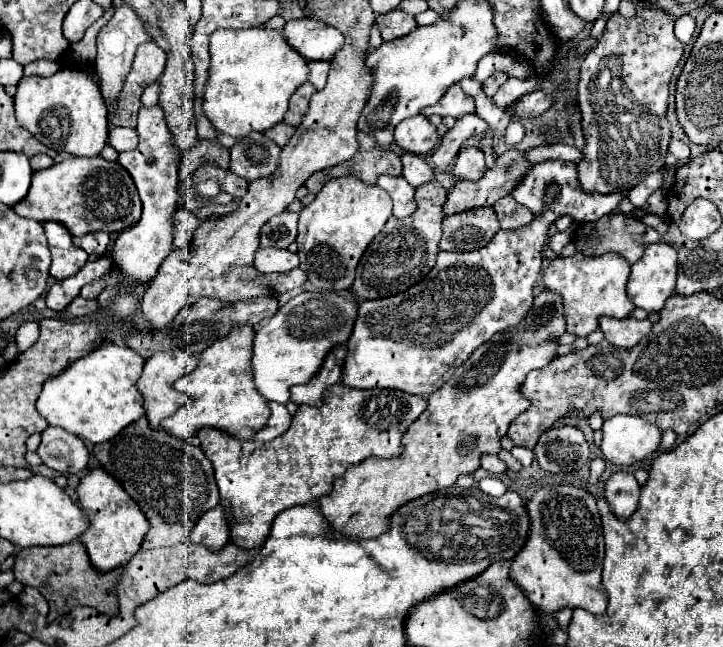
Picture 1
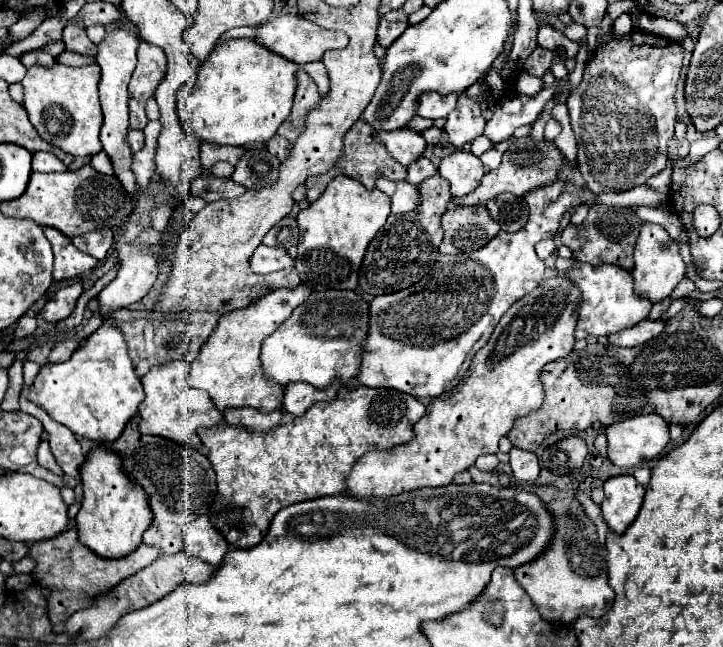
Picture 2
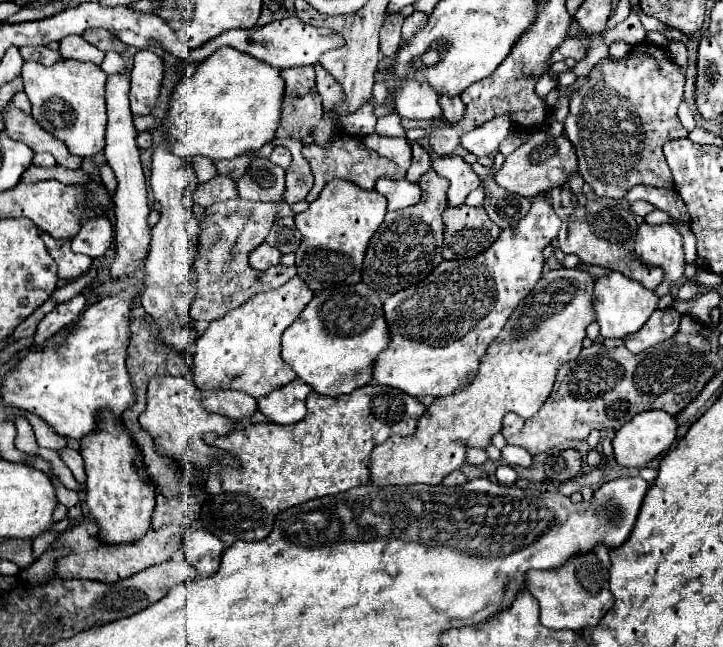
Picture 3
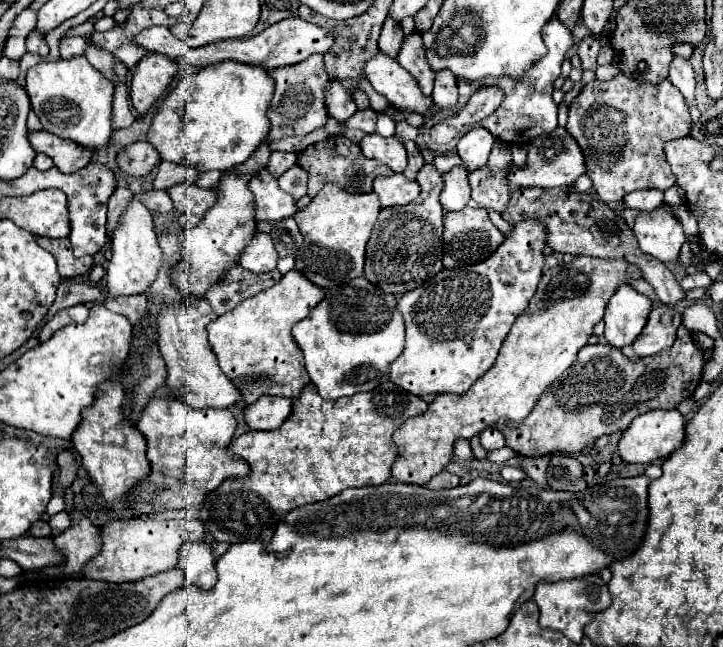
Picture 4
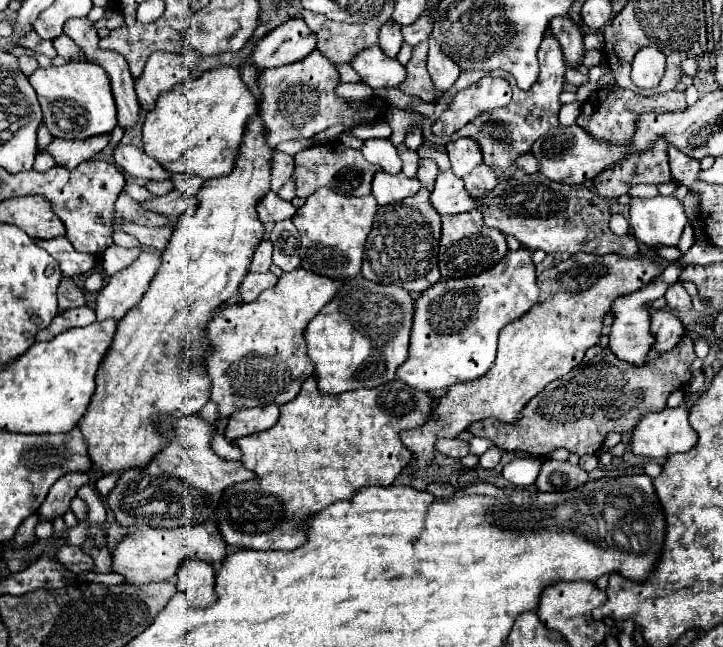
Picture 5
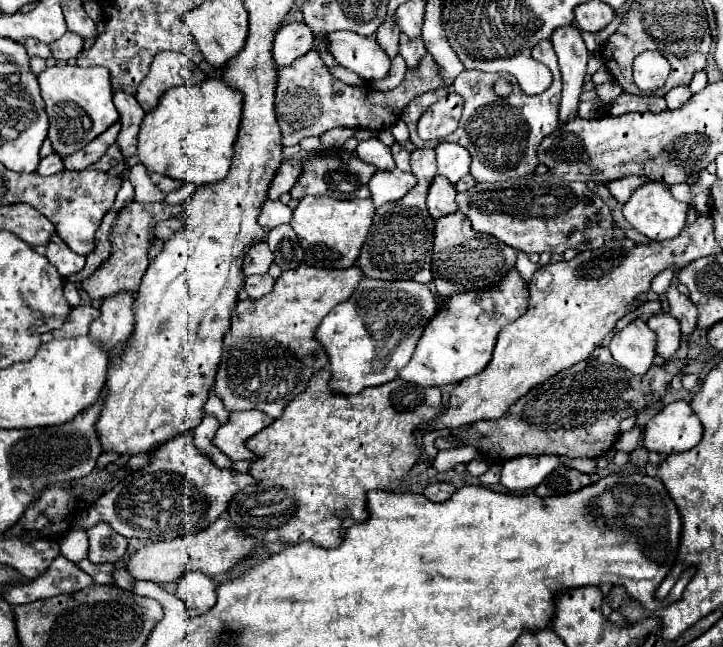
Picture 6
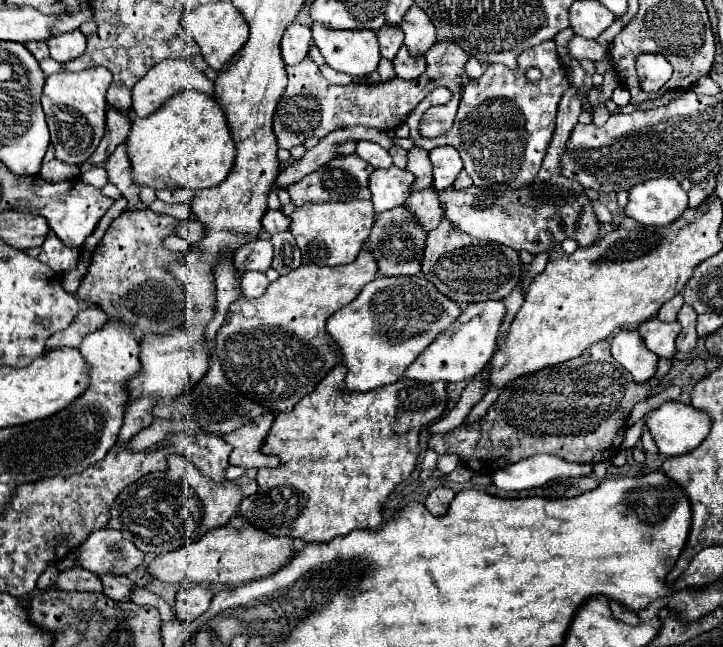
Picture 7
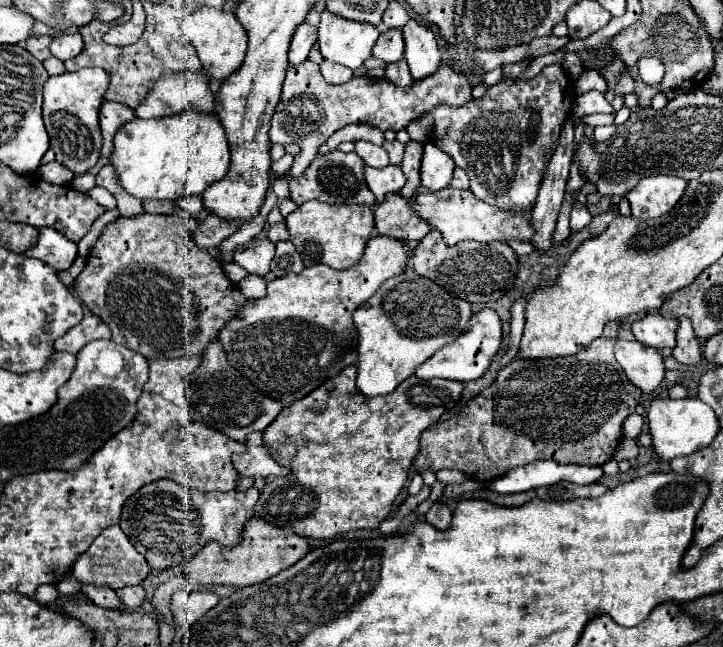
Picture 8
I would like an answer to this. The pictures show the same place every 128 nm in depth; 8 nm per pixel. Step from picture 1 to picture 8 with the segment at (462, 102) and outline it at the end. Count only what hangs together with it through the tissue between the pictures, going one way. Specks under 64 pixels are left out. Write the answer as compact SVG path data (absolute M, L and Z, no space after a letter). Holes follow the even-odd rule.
M326 10L320 16L318 44L322 56L352 70L360 68L372 56L372 46L378 36L380 30L372 24L340 20Z

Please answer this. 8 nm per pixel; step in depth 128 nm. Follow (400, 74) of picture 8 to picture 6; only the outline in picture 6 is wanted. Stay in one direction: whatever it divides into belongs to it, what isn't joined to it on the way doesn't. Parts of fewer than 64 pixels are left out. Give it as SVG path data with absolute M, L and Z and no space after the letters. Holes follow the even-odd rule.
M400 34L400 56L406 60L408 68L416 68L418 60L422 58L422 54L426 52L422 40L418 38L406 38L404 34Z

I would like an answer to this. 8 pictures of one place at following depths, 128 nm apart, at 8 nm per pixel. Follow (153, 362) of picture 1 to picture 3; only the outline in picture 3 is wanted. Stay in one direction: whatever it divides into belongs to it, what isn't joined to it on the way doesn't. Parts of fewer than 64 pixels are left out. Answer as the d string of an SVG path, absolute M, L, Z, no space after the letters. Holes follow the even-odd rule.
M152 376L148 384L148 404L138 420L140 420L140 426L156 440L160 454L178 458L186 466L192 464L200 468L208 468L210 462L216 460L214 448L202 440L202 434L204 432L226 434L230 432L232 424L226 416L208 412L202 400L204 396L188 376Z

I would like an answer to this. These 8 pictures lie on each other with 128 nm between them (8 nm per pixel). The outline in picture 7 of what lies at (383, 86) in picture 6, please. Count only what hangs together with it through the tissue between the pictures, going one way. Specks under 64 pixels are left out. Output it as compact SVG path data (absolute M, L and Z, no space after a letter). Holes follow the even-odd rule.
M386 58L380 60L380 66L378 66L378 74L380 74L380 80L382 82L388 82L392 78L396 78L396 72L394 72L394 64Z

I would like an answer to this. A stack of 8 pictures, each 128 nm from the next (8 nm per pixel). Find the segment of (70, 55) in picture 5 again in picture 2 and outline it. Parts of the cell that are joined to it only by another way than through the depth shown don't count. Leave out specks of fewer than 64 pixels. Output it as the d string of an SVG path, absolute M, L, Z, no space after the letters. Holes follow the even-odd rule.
M72 22L64 28L64 34L62 34L62 40L66 44L66 50L72 50L72 52L80 52L80 54L88 54L88 56L94 56L96 54L96 46L94 42L88 40L86 32L84 32L84 26L78 24L78 22Z

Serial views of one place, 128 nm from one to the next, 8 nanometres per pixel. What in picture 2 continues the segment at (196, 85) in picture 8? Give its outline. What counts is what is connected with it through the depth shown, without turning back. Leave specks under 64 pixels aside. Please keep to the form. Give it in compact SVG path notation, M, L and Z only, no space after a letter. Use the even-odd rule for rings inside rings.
M142 42L138 48L138 66L132 74L130 80L130 128L142 130L144 124L148 122L144 114L144 104L146 100L154 94L156 86L162 82L166 74L166 54L162 48Z

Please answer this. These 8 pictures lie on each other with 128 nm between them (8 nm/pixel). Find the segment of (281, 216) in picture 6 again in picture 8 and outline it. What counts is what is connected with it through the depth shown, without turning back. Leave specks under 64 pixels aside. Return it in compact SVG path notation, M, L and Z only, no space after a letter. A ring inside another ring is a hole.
M278 222L278 224L272 224L270 230L268 230L268 238L272 242L278 242L278 240L286 240L290 238L290 232L288 232L288 226L284 222Z

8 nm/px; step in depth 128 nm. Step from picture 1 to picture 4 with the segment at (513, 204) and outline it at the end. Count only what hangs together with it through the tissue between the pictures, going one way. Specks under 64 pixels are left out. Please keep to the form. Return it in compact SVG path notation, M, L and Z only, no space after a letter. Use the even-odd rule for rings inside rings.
M498 140L492 148L488 164L470 172L468 176L472 186L472 198L476 200L476 204L484 208L494 208L498 214L502 214L508 208L512 192L506 184L506 170L510 162L510 144Z

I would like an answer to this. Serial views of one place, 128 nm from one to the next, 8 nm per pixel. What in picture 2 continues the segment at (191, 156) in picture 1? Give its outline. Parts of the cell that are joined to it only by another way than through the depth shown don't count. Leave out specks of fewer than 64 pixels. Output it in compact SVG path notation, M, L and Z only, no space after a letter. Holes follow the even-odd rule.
M216 162L212 168L202 168L202 174L214 174L214 176L230 176L234 172L234 166L230 162Z

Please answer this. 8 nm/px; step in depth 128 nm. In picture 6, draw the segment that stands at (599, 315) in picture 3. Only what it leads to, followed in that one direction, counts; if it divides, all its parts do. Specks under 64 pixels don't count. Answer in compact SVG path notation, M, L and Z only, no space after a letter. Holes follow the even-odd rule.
M668 266L664 272L660 272L654 280L652 280L652 292L660 294L660 292L666 292L666 288L672 284L674 276L676 276L678 268L676 266ZM636 318L612 336L608 348L620 366L632 374L644 374L656 356L656 332L644 320Z

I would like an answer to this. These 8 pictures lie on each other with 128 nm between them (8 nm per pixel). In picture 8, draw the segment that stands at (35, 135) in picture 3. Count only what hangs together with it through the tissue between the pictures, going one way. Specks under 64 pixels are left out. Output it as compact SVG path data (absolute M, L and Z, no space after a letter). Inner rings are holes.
M104 102L100 108L100 128L102 128L102 138L104 138L104 146L102 146L102 156L108 158L114 150L114 136L116 132L128 122L132 120L136 114L132 108L124 106L124 104L116 104L116 102Z

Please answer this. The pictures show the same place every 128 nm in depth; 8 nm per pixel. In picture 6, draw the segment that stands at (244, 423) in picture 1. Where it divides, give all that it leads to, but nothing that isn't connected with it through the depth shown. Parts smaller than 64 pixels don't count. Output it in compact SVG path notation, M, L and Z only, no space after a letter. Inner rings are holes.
M302 264L282 272L270 294L258 300L238 300L214 384L214 394L224 402L224 408L228 412L254 408L278 418L284 406L304 390L308 380L328 366L324 348L316 344L314 328L336 304L352 296L362 276L356 264L348 270L322 270Z

